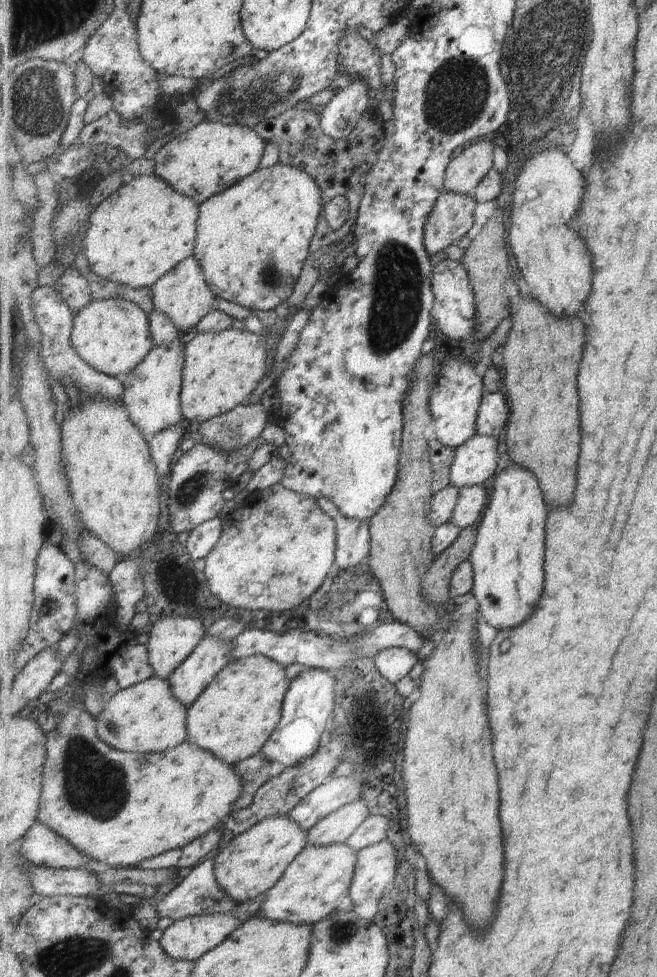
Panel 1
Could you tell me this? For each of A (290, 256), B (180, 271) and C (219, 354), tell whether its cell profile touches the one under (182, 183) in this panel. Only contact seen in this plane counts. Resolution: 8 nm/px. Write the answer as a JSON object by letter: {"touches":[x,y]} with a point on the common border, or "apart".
{"A":{"touches":[229,187]},"B":"apart","C":"apart"}

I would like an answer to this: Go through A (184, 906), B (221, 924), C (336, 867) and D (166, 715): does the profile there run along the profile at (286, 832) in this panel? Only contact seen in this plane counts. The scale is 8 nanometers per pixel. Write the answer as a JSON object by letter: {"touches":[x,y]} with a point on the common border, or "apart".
{"A":{"touches":[221,884]},"B":{"touches":[253,897]},"C":{"touches":[286,868]},"D":"apart"}

